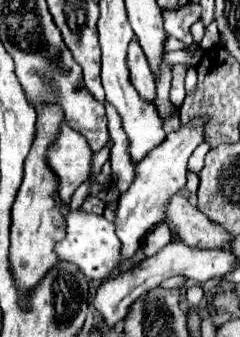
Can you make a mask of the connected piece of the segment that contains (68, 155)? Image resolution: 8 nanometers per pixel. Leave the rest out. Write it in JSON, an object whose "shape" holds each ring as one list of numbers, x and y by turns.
{"shape":[[62,123,58,137,46,151,46,161,52,173,58,177,60,199,68,201,72,193,90,177,92,151,80,133]]}

